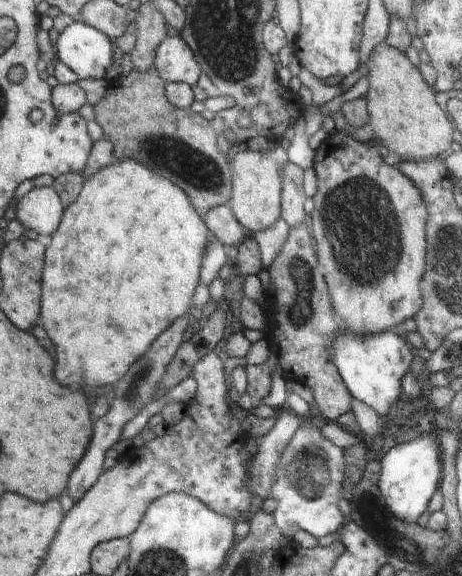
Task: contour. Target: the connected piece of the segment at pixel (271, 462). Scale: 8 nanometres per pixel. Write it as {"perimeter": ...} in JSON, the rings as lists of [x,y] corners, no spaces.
{"perimeter":[[[287,408],[277,409],[276,419],[277,424],[274,428],[260,439],[257,453],[250,467],[250,488],[264,500],[272,496],[276,468],[302,421]]]}

